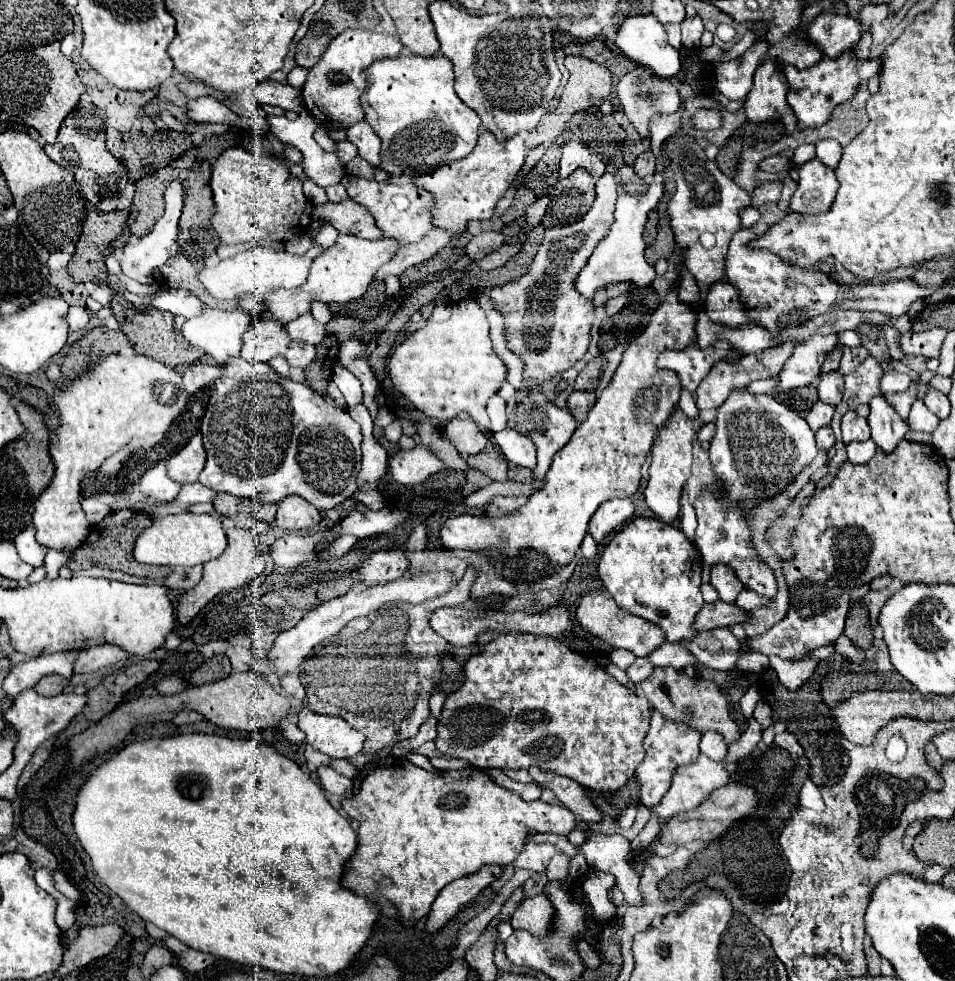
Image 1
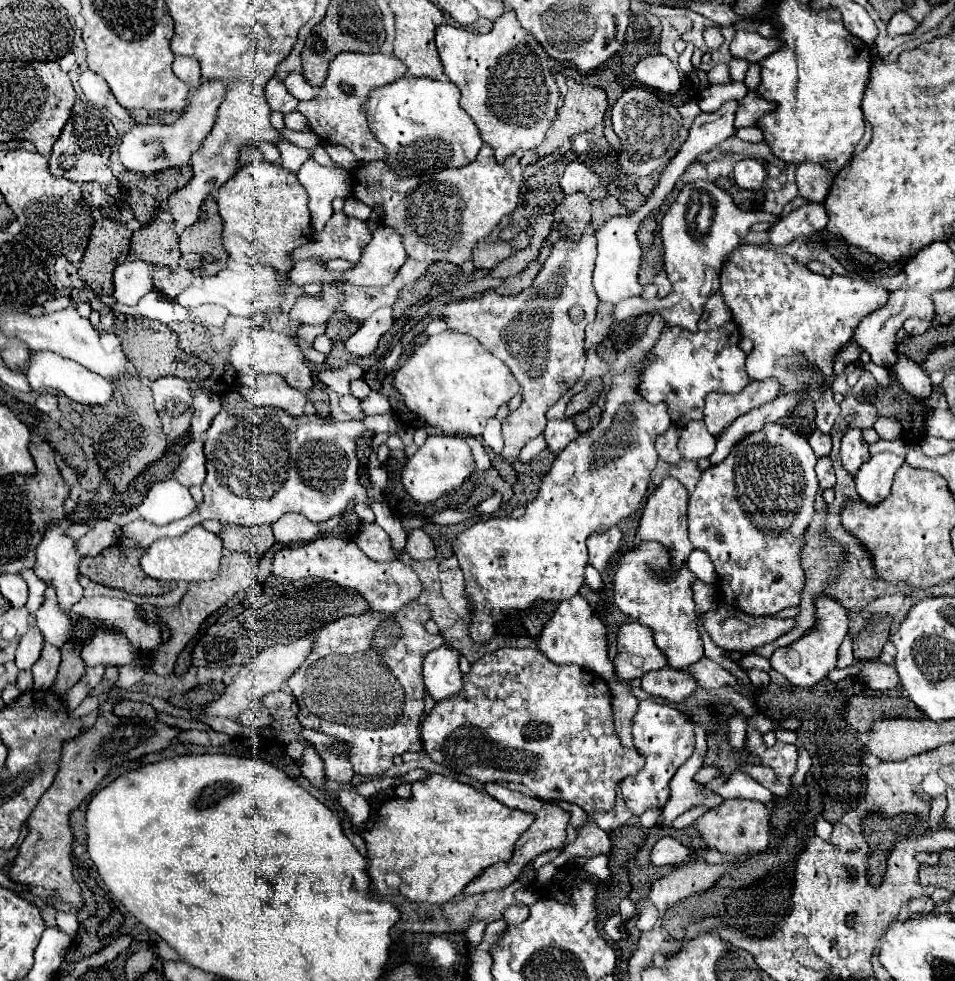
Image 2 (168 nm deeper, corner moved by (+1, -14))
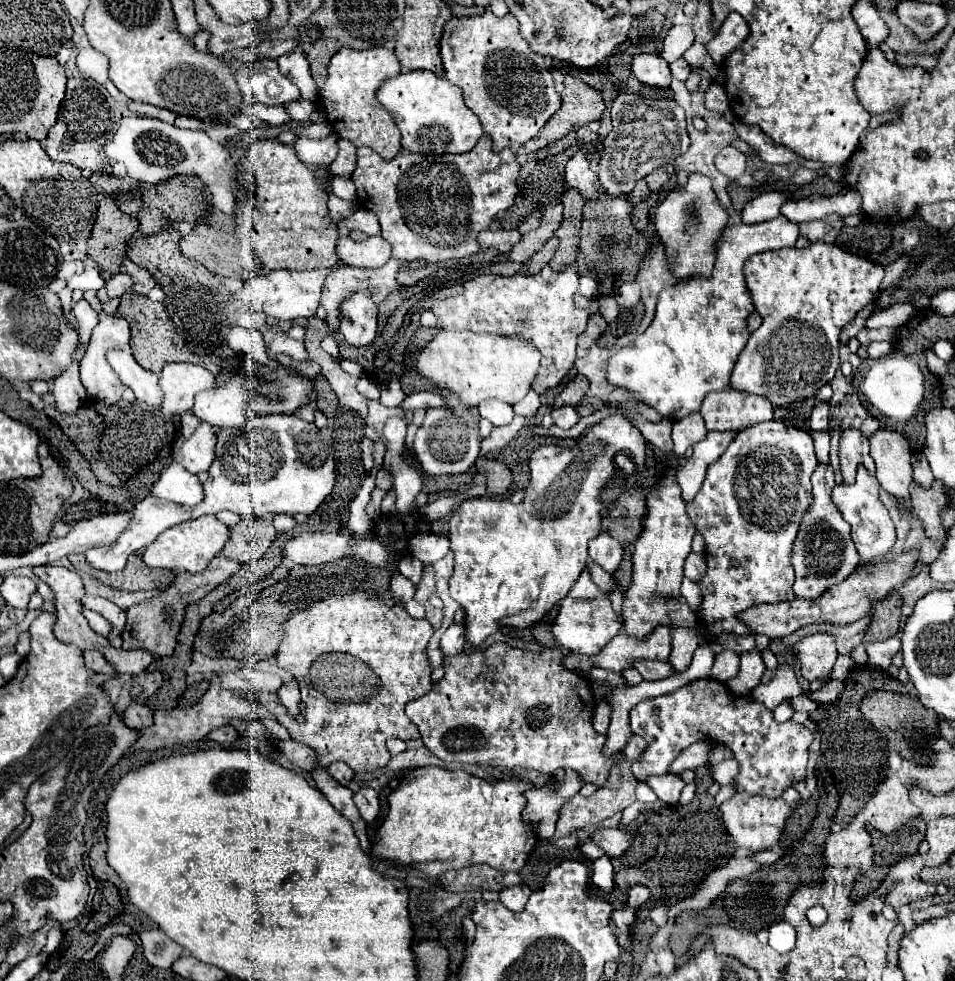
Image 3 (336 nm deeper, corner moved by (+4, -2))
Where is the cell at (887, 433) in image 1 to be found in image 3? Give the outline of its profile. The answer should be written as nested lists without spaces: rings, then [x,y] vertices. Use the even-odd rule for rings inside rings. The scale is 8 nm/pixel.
[[[863,464],[857,468],[857,480],[849,488],[833,488],[831,500],[843,514],[843,518],[851,524],[851,538],[857,546],[857,552],[863,562],[875,562],[883,556],[895,542],[895,526],[887,514],[887,508],[879,500],[881,482],[875,474],[871,474]]]

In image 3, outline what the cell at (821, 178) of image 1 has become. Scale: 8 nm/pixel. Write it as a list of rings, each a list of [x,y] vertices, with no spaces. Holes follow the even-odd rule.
[[[785,216],[761,224],[729,226],[719,240],[711,278],[691,278],[665,288],[659,294],[651,326],[609,360],[607,380],[613,386],[639,394],[643,402],[649,402],[649,406],[669,420],[699,412],[707,392],[729,388],[737,356],[749,340],[745,320],[753,312],[753,306],[745,290],[745,260],[755,252],[795,246],[797,238],[799,224]]]

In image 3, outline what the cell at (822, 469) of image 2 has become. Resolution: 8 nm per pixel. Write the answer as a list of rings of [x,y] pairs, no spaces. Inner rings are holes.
[[[819,464],[811,476],[813,482],[813,506],[809,514],[801,520],[799,538],[793,548],[793,568],[795,568],[795,584],[793,592],[797,598],[819,598],[827,588],[843,582],[849,574],[855,572],[861,562],[857,548],[851,540],[849,524],[841,518],[841,512],[831,502],[831,488],[835,486],[831,464]]]

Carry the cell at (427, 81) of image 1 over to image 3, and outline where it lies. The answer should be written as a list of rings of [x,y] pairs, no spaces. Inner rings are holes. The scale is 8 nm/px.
[[[403,70],[397,78],[385,80],[377,90],[381,106],[393,114],[393,122],[401,132],[401,146],[419,154],[462,154],[469,152],[483,134],[479,118],[463,104],[461,88],[429,70]]]

